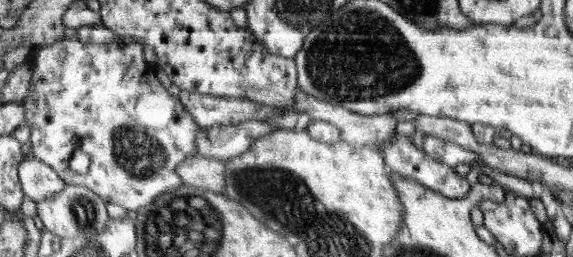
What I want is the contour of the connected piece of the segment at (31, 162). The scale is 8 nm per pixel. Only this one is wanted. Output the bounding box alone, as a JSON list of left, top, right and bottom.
[19,155,66,202]

